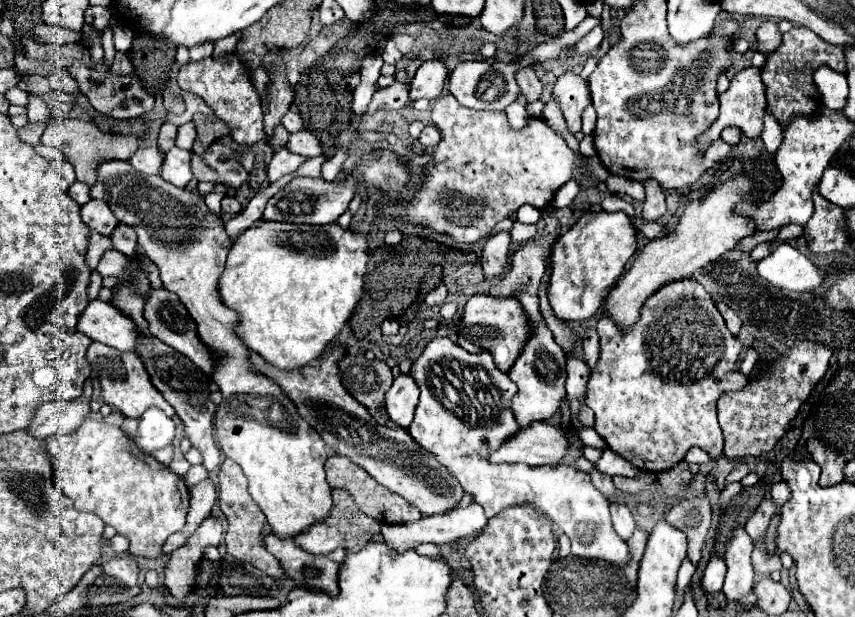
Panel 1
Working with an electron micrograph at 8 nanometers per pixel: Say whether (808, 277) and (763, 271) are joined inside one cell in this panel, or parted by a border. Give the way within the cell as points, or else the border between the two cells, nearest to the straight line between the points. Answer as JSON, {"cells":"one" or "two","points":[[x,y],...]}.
{"cells":"one","points":[[785,277]]}

